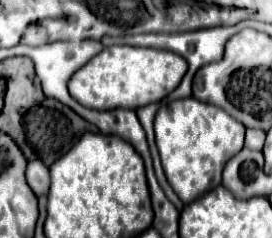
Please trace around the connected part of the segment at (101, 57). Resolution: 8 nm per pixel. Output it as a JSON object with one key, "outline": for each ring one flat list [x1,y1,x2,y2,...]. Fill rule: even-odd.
{"outline":[[109,46,71,76,69,94,87,108,135,110,165,98,171,90,175,90,175,86,179,86,185,72,187,62,183,62,183,58,175,52,139,46]]}

